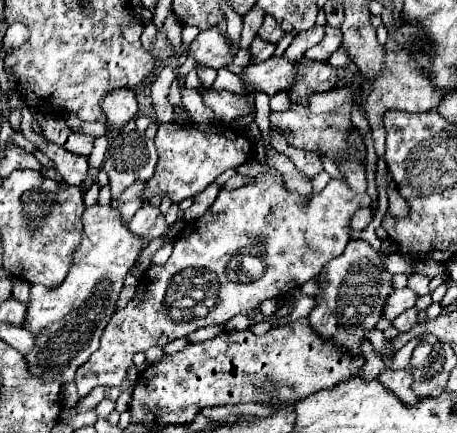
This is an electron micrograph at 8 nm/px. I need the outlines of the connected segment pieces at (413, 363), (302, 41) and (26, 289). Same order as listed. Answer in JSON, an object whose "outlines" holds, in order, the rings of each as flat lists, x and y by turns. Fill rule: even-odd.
{"outlines":[[[425,342,417,344,415,350,413,350,413,356,411,356,411,360,409,360,409,368,415,370,417,366,423,366,423,362,427,362,427,356,429,356,431,348,433,348,433,346,431,346,431,344,425,344]],[[313,26,313,28,309,28,307,32,303,32,303,34,297,34,295,38,293,38,293,42,291,42,291,46,285,50,285,58,287,60,299,60,311,46,315,46,317,42,321,42,323,40,323,36,325,36,325,26]],[[18,280,15,282,12,289,12,296,20,302,27,304,29,302,31,285,25,280]]]}

